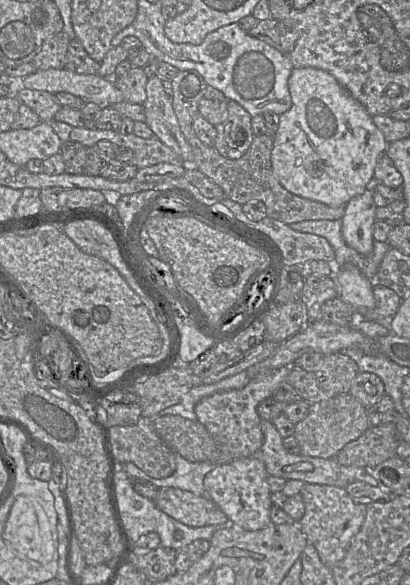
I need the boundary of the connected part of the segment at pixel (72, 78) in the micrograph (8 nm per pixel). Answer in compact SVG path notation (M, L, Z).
M67 68L37 70L22 78L26 89L47 91L52 94L67 92L93 102L102 109L124 101L114 82L99 75L78 74Z

